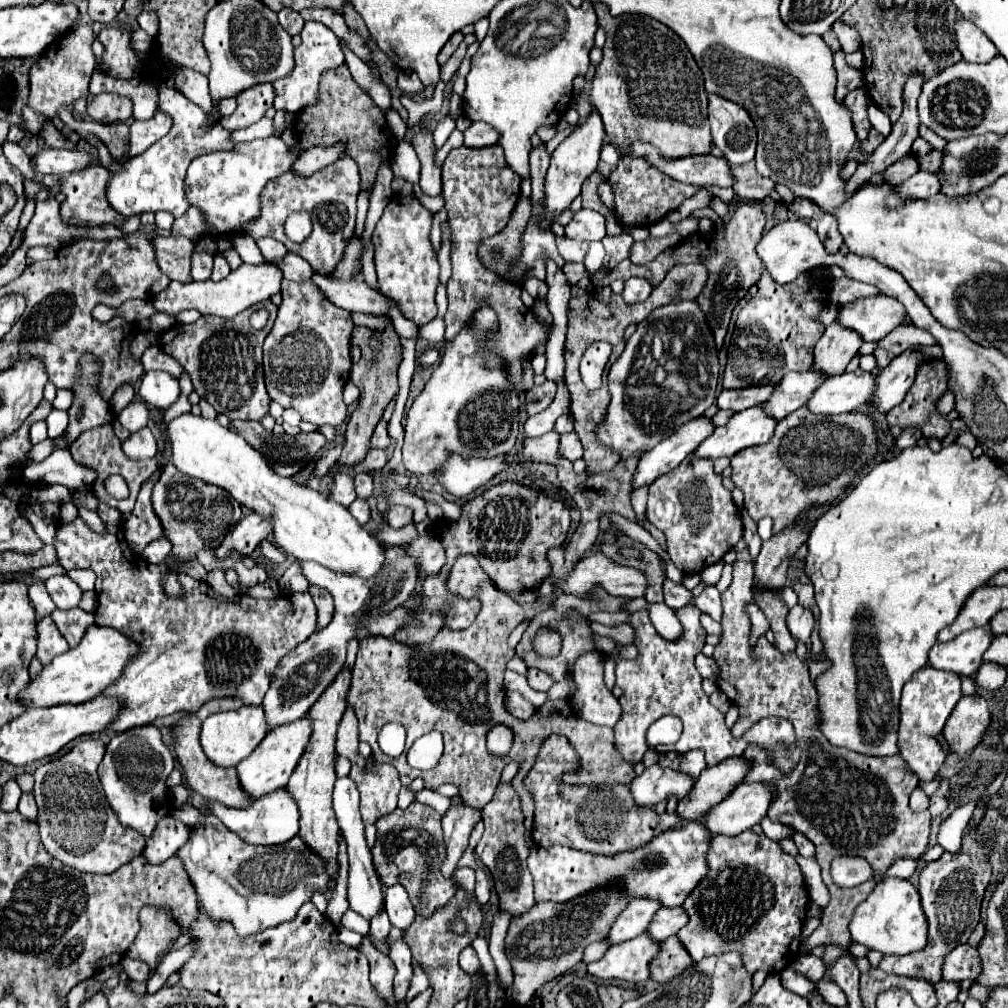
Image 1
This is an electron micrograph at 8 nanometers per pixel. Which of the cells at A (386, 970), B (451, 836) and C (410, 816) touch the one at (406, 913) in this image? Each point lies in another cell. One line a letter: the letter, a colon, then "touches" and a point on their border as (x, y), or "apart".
A: apart
B: apart
C: touches (406, 894)

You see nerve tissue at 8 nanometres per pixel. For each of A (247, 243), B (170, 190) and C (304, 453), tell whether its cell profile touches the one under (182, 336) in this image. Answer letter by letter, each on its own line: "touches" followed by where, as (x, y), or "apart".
A: apart
B: apart
C: touches (246, 420)

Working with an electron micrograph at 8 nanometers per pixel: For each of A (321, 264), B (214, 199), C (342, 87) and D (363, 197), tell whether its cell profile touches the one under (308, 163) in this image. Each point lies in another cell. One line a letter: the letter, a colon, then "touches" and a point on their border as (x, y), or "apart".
A: touches (314, 173)
B: touches (293, 160)
C: touches (328, 146)
D: apart

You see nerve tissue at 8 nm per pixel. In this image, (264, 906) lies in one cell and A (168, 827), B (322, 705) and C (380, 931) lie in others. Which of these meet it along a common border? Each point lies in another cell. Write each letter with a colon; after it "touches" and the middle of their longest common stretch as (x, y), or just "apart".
A: touches (183, 844)
B: touches (318, 858)
C: apart

